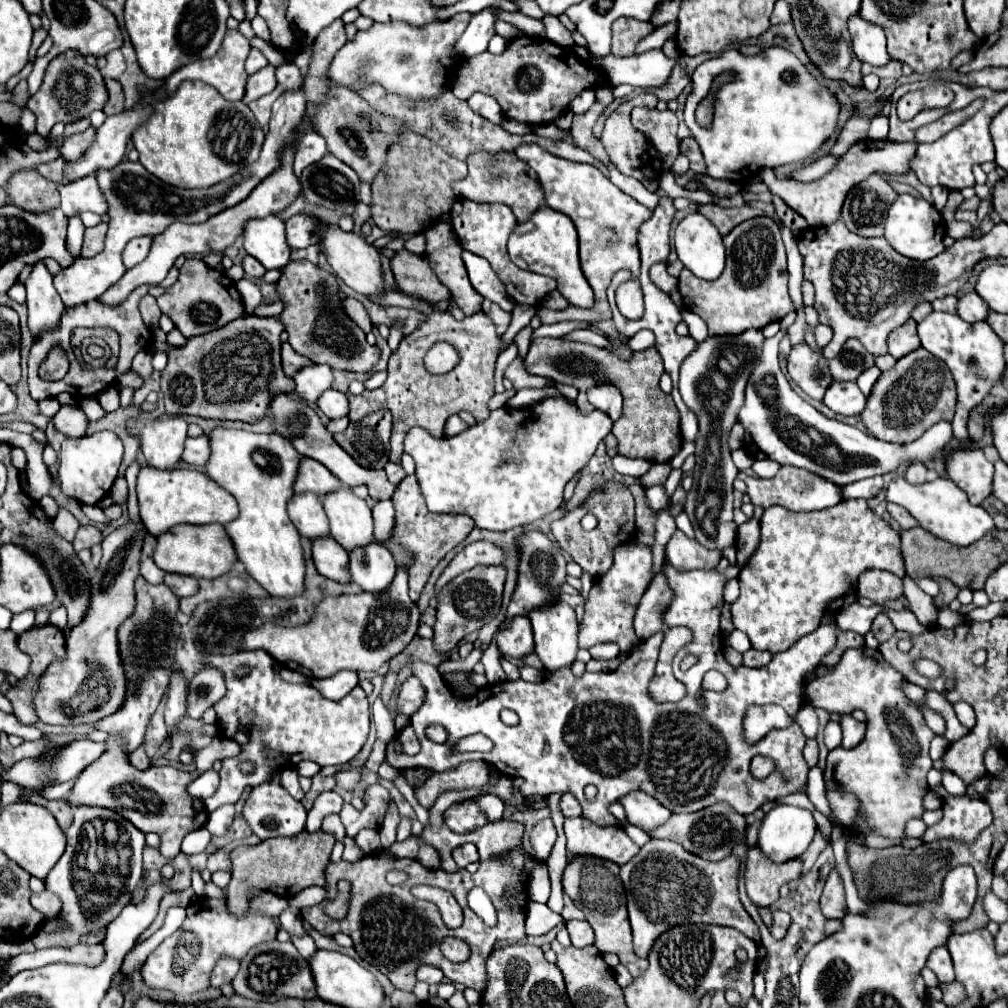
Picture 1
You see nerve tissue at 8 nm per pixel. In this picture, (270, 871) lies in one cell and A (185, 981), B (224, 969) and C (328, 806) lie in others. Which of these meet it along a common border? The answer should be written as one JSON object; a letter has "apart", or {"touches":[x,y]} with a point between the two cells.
{"A":{"touches":[228,905]},"B":"apart","C":{"touches":[312,831]}}

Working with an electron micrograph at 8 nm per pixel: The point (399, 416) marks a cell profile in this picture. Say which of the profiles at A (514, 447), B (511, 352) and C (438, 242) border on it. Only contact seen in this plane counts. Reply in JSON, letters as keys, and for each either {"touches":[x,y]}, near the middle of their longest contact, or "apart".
{"A":{"touches":[423,429]},"B":{"touches":[494,371]},"C":{"touches":[473,314]}}

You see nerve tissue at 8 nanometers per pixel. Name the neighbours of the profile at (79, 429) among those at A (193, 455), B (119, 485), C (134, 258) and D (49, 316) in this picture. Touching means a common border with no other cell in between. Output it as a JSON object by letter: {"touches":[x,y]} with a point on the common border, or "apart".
{"A":"apart","B":"apart","C":"apart","D":"apart"}

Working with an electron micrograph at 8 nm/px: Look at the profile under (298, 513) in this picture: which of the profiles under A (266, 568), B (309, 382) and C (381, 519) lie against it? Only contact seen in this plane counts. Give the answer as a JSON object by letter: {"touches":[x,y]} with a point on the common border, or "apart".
{"A":{"touches":[289,516]},"B":"apart","C":"apart"}

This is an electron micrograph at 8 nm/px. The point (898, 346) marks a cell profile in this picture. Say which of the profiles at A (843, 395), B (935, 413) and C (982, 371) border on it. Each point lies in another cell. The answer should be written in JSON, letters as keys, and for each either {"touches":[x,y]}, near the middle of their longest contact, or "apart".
{"A":"apart","B":{"touches":[908,353]},"C":{"touches":[917,334]}}

